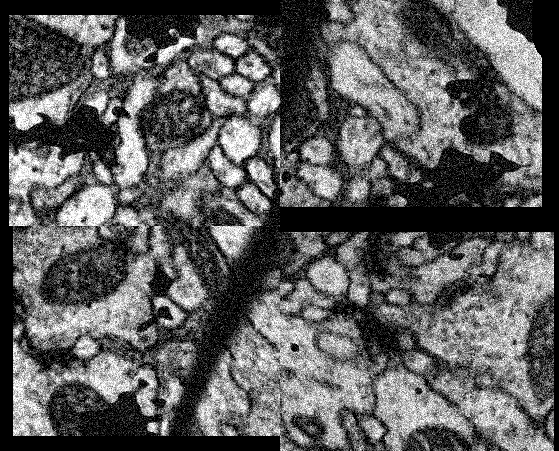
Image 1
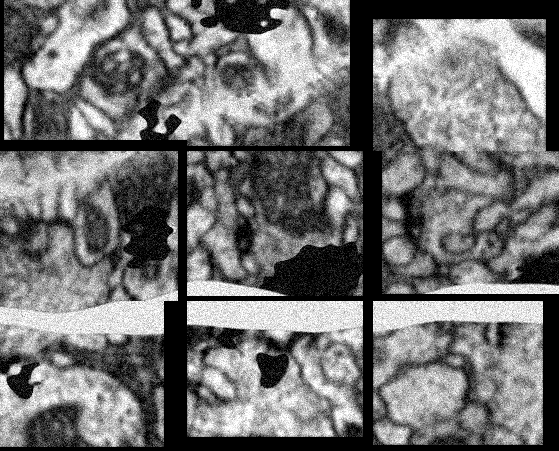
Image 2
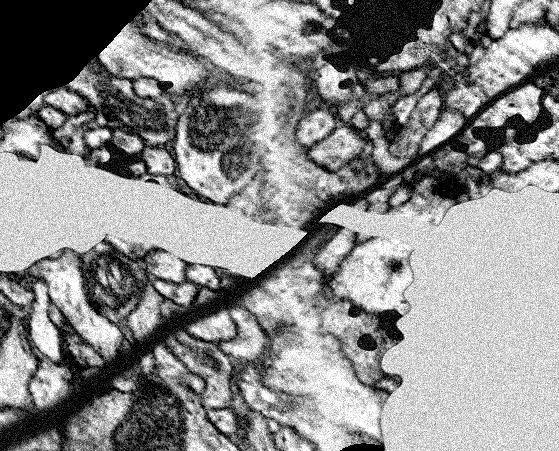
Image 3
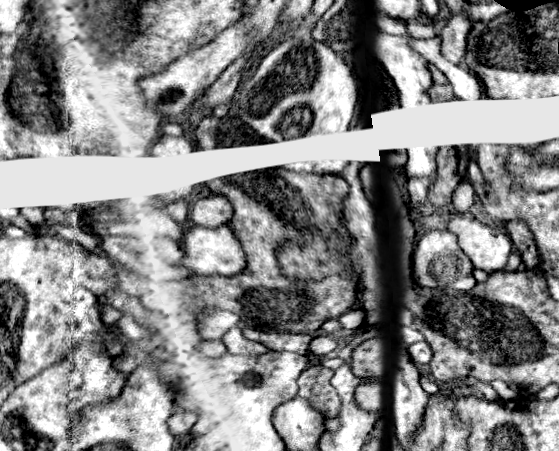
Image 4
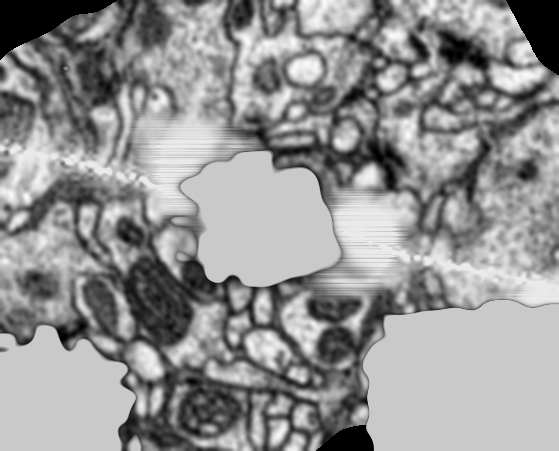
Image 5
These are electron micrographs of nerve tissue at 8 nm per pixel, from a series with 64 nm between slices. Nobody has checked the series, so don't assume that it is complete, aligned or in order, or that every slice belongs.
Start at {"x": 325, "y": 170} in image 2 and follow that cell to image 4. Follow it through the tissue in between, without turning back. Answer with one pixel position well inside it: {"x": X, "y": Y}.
{"x": 214, "y": 252}

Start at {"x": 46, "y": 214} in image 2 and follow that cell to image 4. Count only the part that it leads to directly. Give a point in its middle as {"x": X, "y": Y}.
{"x": 477, "y": 244}

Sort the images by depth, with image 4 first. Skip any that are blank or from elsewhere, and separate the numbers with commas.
4, 3, 1, 5, 2

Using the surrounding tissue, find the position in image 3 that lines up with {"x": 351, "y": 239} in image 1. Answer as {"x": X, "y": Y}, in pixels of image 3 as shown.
{"x": 374, "y": 150}

